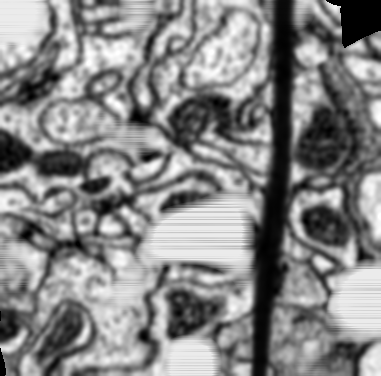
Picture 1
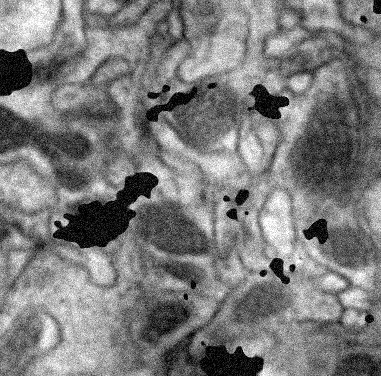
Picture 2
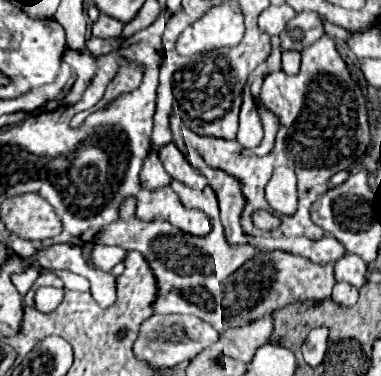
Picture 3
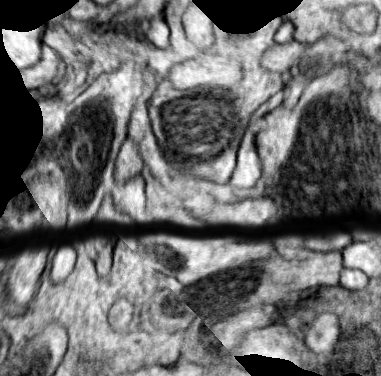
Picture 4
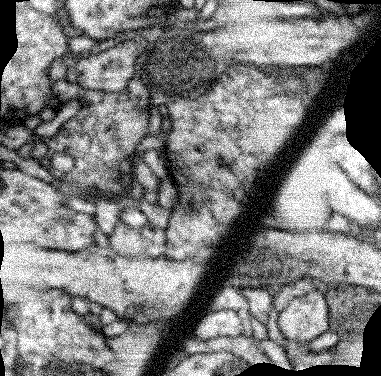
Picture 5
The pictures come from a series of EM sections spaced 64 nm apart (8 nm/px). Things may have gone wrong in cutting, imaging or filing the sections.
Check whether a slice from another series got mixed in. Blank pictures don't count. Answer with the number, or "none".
5

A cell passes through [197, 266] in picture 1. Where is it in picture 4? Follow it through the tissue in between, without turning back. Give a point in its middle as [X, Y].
[166, 244]

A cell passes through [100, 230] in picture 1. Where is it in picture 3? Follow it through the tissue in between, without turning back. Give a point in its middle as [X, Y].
[105, 257]

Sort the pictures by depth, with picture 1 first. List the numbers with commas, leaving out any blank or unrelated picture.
1, 2, 3, 4

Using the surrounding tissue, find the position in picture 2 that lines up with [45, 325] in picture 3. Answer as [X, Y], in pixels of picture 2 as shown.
[33, 302]

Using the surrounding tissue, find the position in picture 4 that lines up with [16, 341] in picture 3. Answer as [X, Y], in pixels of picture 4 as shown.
[13, 325]

